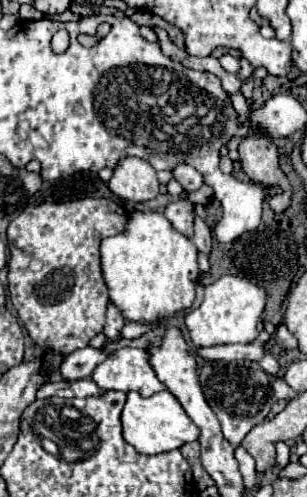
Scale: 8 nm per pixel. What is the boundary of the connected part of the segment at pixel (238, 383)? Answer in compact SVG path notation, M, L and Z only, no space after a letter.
M208 362L200 370L200 384L204 390L204 396L214 410L224 438L238 446L242 438L252 430L252 426L264 422L266 414L270 412L270 406L274 404L272 394L272 380L264 370L252 370L248 366L240 366L236 362Z

